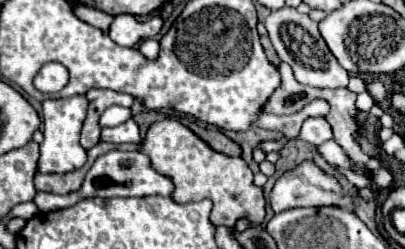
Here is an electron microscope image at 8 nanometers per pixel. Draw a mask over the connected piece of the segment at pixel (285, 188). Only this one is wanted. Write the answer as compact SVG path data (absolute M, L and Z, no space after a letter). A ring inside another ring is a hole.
M305 160L305 162L297 164L295 168L283 172L277 178L277 182L269 194L269 204L271 204L273 212L283 212L289 208L321 208L321 206L335 206L335 208L355 212L355 202L347 194L347 190L337 182L335 176L323 172L313 160Z

